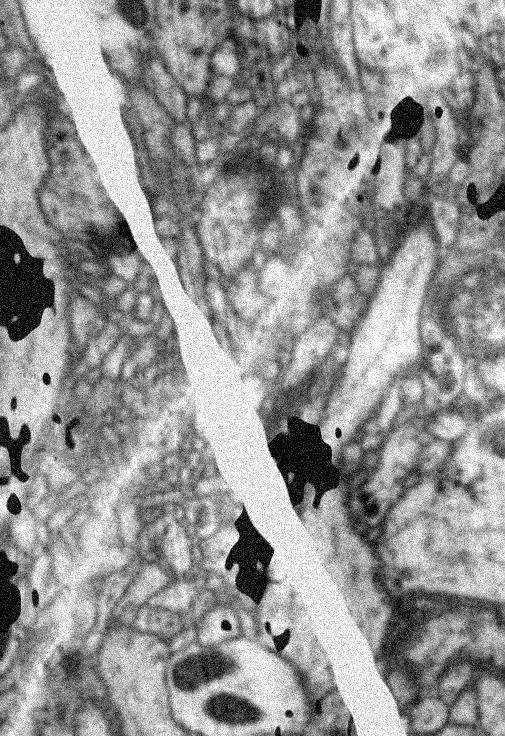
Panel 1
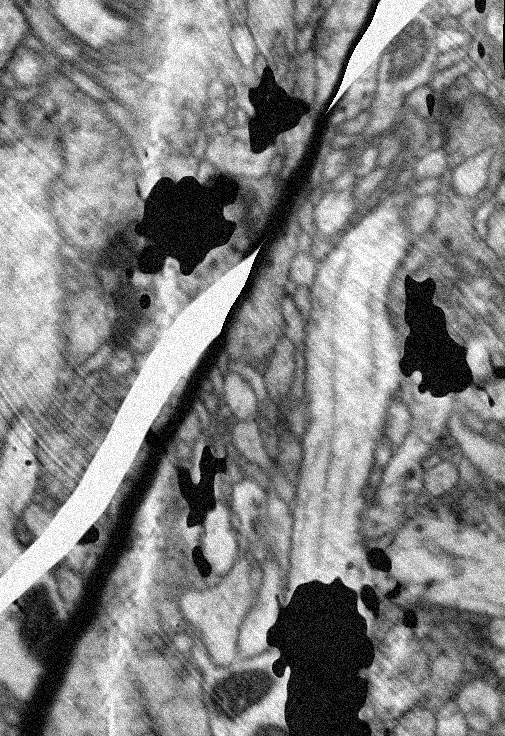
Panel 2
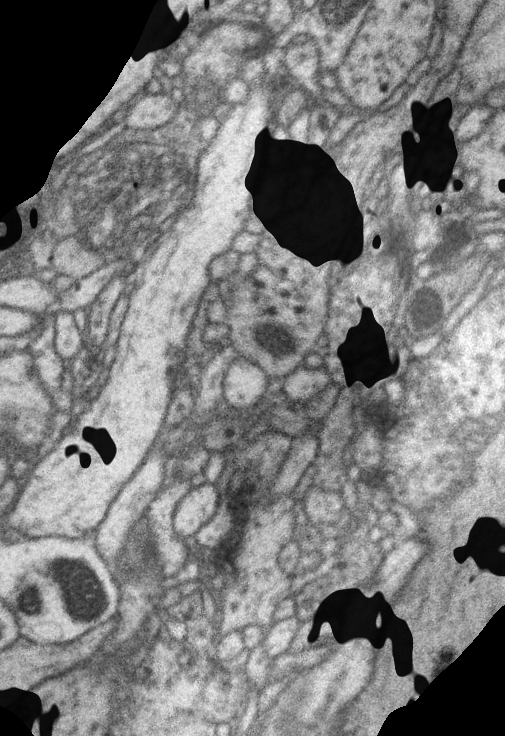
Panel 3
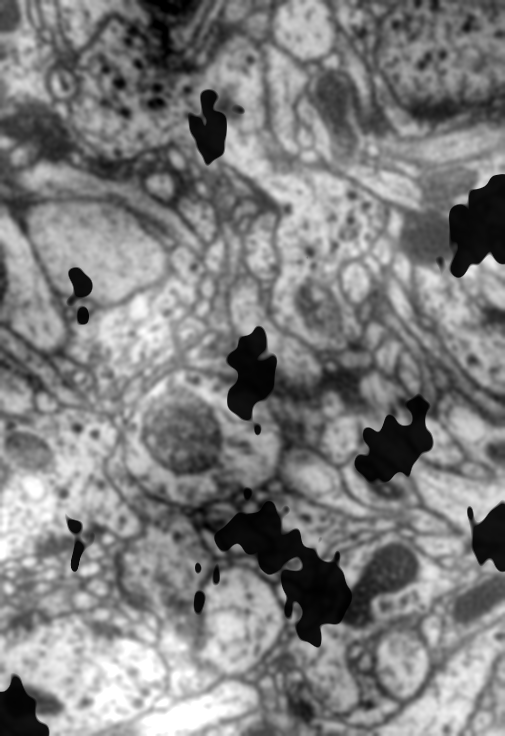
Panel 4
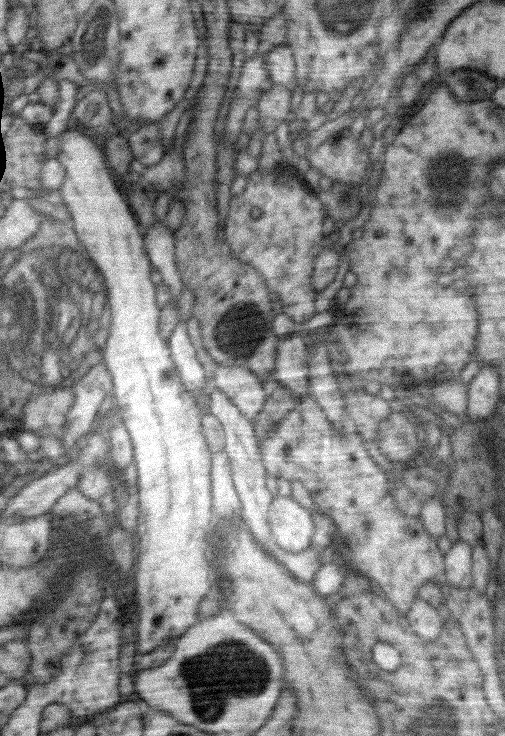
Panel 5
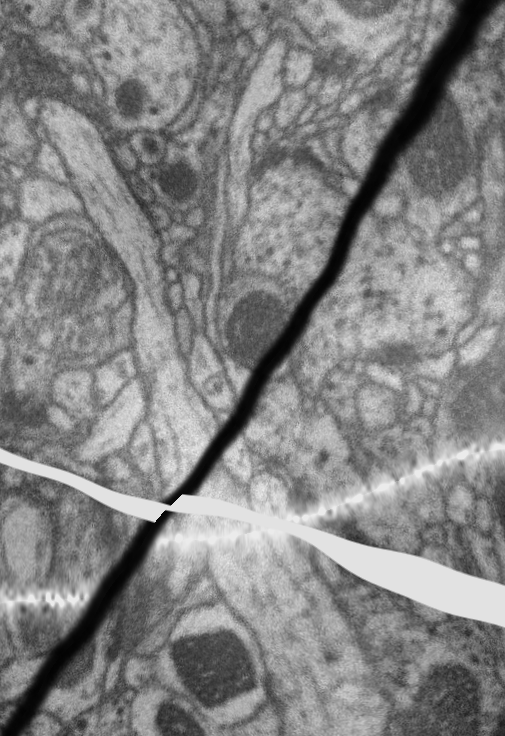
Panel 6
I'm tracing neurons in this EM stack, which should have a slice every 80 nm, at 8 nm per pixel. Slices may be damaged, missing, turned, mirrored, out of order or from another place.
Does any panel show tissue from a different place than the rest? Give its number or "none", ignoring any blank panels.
4

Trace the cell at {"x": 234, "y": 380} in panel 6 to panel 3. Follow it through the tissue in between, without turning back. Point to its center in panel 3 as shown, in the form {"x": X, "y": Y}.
{"x": 246, "y": 380}

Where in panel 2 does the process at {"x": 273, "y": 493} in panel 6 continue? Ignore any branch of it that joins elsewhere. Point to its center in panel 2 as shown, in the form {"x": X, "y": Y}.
{"x": 220, "y": 550}

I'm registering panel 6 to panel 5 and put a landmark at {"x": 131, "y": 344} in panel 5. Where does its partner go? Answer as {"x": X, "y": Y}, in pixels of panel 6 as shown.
{"x": 152, "y": 337}

